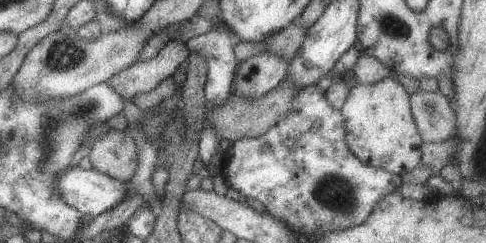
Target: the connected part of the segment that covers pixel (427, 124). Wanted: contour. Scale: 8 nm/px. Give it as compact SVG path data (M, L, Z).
M420 89L409 95L411 114L423 142L441 142L452 139L455 117L449 101L441 92Z

